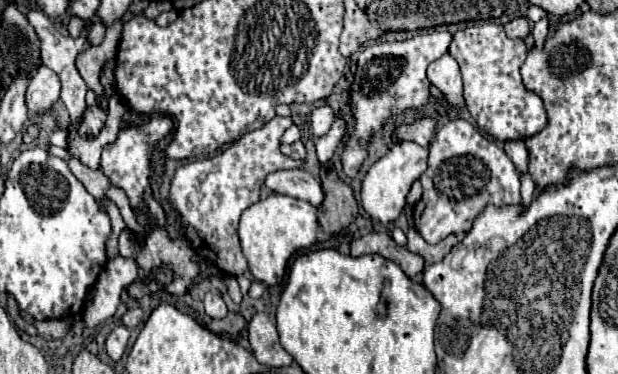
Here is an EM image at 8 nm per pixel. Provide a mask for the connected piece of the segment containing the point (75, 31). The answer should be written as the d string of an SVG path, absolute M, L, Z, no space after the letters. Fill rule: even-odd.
M72 18L72 20L70 20L70 24L68 24L68 32L70 32L70 36L72 36L72 38L86 36L90 26L92 26L90 22L84 22L84 20L80 20L80 18Z

